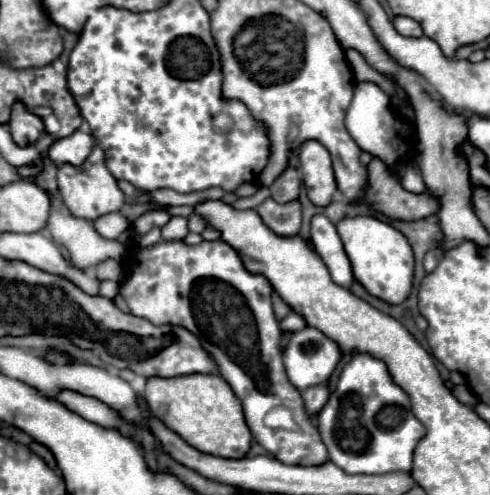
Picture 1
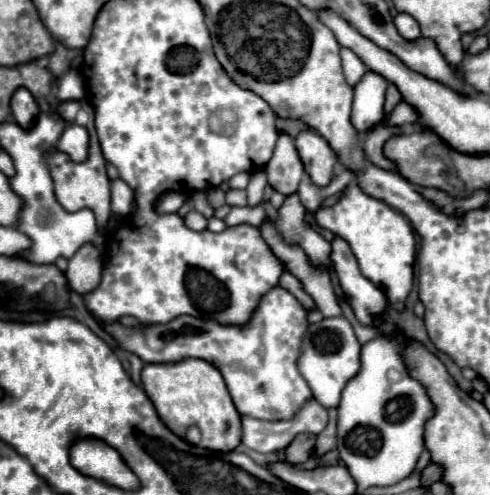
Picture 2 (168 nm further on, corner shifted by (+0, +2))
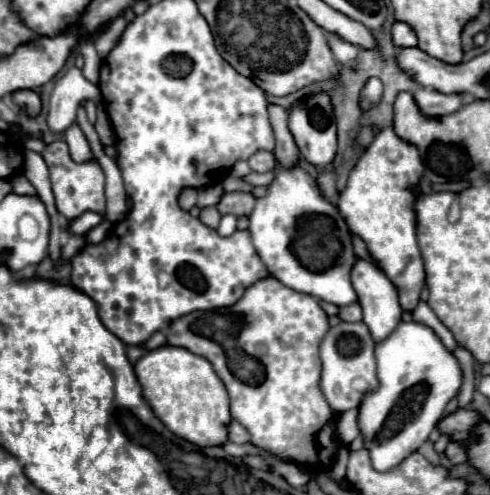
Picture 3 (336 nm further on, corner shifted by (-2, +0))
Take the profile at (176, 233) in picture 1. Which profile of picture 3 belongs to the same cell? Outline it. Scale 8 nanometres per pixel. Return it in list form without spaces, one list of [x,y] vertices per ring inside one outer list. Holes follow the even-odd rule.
[[[204,207],[202,213],[200,213],[200,221],[210,227],[210,229],[216,229],[218,227],[218,221],[220,221],[220,213],[216,211],[216,207]]]

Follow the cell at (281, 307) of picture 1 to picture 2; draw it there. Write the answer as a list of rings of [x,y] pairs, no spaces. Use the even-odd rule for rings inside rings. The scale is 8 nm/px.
[[[284,271],[282,273],[282,277],[280,277],[280,285],[284,287],[284,289],[288,289],[306,309],[316,309],[316,303],[312,301],[312,297],[304,291],[304,287],[302,287],[302,283],[292,275],[292,273],[288,273],[288,271]]]

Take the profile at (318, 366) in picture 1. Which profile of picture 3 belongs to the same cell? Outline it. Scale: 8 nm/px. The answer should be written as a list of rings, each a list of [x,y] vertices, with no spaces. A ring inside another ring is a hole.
[[[362,321],[358,323],[338,323],[328,329],[320,343],[320,361],[322,377],[320,391],[326,397],[330,409],[340,415],[348,409],[354,409],[358,401],[378,385],[376,379],[376,359],[374,359],[374,339]]]

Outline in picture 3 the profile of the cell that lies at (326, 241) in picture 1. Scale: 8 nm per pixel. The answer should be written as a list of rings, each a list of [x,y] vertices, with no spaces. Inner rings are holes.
[[[360,257],[352,265],[350,279],[352,279],[352,287],[358,295],[358,303],[362,307],[362,313],[364,313],[362,321],[368,325],[372,339],[374,341],[386,339],[396,329],[396,325],[400,323],[400,317],[402,317],[402,309],[400,309],[400,303],[398,303],[398,293],[396,293],[392,281],[374,263],[370,263],[366,259],[360,259]]]

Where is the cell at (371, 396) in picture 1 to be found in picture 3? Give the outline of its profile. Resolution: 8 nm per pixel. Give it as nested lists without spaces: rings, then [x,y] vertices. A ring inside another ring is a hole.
[[[414,321],[400,323],[384,341],[376,343],[376,365],[378,365],[376,375],[380,385],[376,391],[366,393],[358,405],[358,429],[364,439],[364,449],[370,451],[372,467],[380,473],[386,473],[398,467],[414,451],[418,451],[418,447],[428,439],[428,435],[440,421],[448,401],[458,393],[462,375],[456,357],[440,343],[434,331]]]

